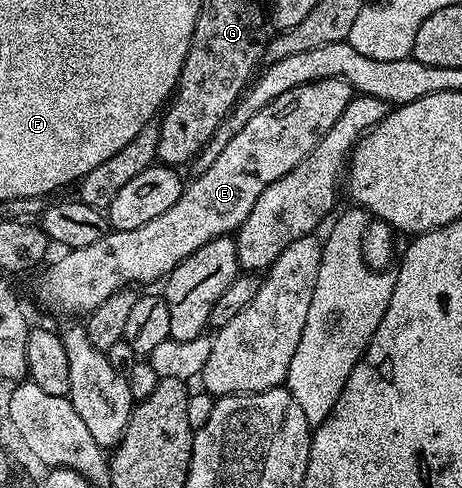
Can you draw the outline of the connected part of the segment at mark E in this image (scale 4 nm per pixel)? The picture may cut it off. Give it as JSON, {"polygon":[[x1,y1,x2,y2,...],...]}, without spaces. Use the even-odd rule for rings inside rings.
{"polygon":[[319,80,298,86,294,90,286,90,286,94,274,98,270,106,262,106,262,110,258,110,258,114,254,114,250,122,246,122,246,126,242,126,242,130,238,130,238,134,230,138,230,143,226,145,226,150,222,150,222,154,218,154,214,166,210,166,206,174,195,177,191,181,193,184,189,183,185,187,178,202,174,202,174,206,170,206,166,214,154,218,154,222,146,222,146,226,138,230,110,230,91,246,65,251,64,257,57,264,50,265,48,273,40,280,40,296,44,299,45,306,60,307,64,312,93,312,119,288,152,284,156,279,159,281,173,272,177,264,190,258,194,250,206,246,206,242,214,242,214,238,219,236,232,236,240,224,246,222,250,210,254,210,254,202,258,202,262,190,266,190,270,182,278,182,282,174,290,174,290,170,294,170,294,166,298,166,298,162,302,162,302,158,306,158,306,154,310,154,310,150,318,146,322,134,326,134,326,130,330,130,330,126,338,122,338,117,342,110,346,110,353,95,352,87,345,80]]}

